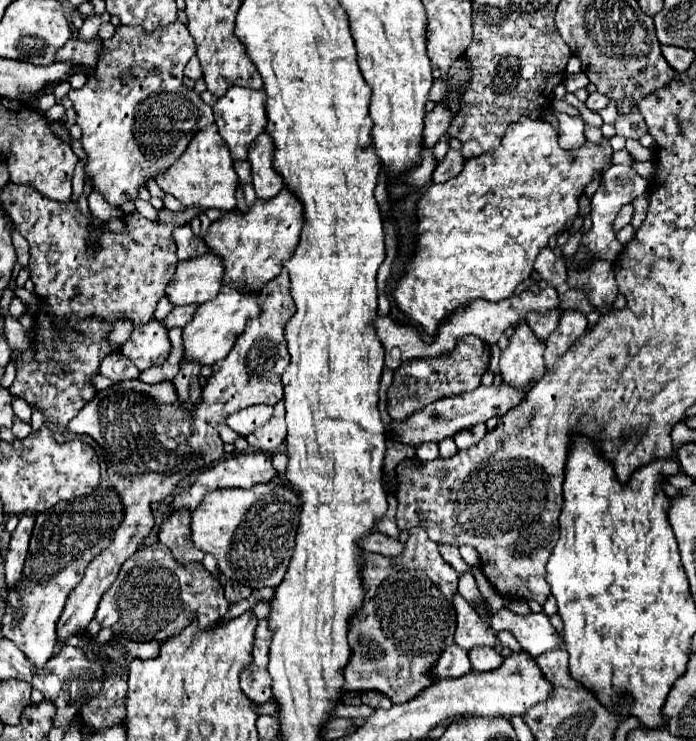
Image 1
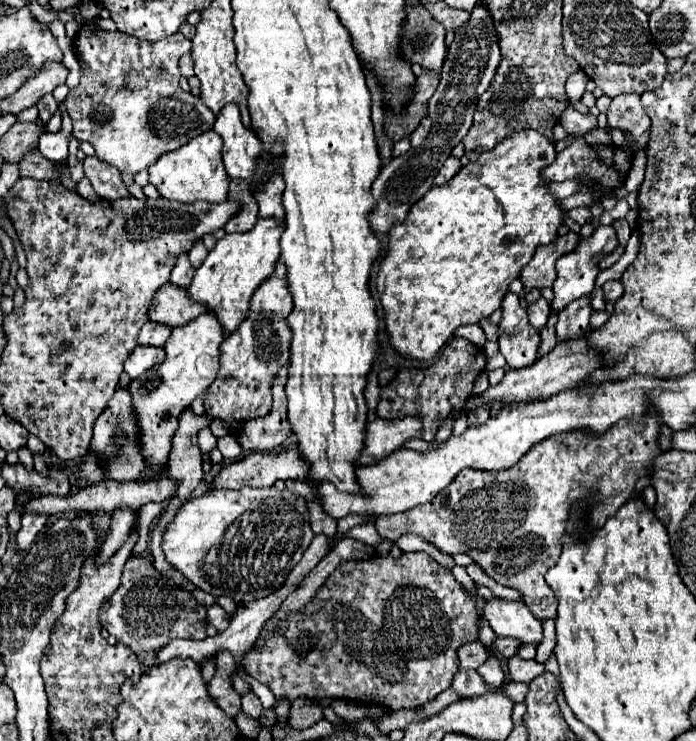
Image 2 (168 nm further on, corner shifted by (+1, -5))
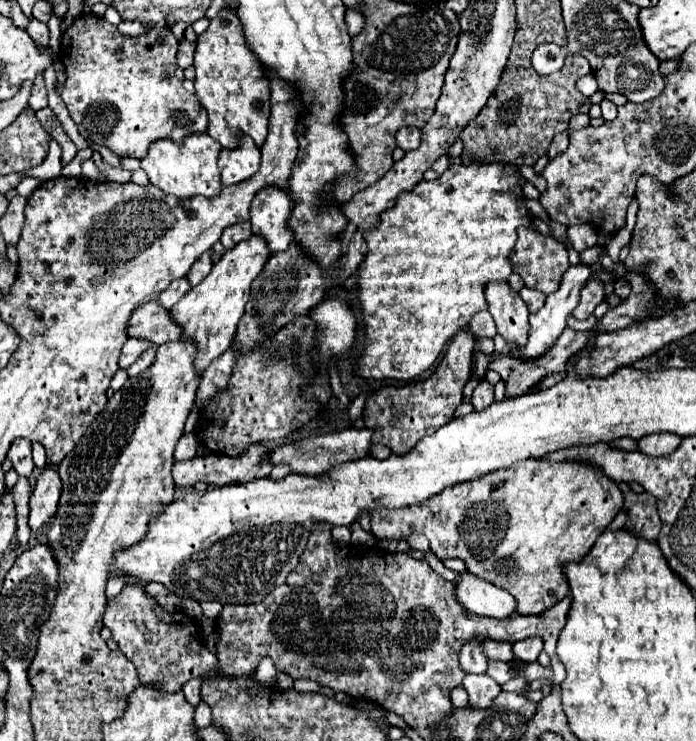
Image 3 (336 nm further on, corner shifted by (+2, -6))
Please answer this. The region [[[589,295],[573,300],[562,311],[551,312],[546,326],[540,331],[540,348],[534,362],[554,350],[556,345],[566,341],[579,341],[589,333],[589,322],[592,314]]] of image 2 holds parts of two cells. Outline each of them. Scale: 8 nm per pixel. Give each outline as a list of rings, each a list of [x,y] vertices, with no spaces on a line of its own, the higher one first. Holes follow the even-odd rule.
[[[589,295],[573,300],[559,311],[557,324],[555,325],[556,339],[559,344],[566,341],[579,341],[589,333],[589,322],[592,314],[592,306]]]
[[[554,311],[551,312],[550,317],[548,317],[548,322],[546,323],[546,326],[542,328],[540,331],[540,348],[538,350],[538,356],[534,362],[537,362],[537,360],[540,360],[542,356],[545,356],[548,354],[548,352],[554,350],[556,345],[559,345],[557,339],[556,339],[556,327],[555,325],[557,324],[558,320],[558,314],[559,312]]]

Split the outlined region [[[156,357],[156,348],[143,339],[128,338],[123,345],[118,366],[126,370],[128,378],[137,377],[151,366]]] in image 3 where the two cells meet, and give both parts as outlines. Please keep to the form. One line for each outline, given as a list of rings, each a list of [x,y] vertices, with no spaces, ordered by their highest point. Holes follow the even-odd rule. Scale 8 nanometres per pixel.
[[[128,338],[127,342],[123,345],[121,356],[119,356],[118,366],[121,370],[129,370],[129,367],[137,358],[150,347],[149,342],[143,339]]]
[[[150,346],[134,361],[129,370],[126,370],[128,378],[137,377],[141,372],[145,372],[151,366],[156,357],[156,348]]]

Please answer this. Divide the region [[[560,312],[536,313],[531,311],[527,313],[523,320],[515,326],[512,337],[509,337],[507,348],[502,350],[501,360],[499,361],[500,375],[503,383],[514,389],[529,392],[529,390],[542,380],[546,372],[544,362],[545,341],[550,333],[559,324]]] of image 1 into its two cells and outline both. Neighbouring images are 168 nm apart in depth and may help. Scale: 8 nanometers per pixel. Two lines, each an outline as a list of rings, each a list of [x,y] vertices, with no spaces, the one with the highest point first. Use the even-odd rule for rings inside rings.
[[[531,311],[524,318],[532,333],[535,333],[539,340],[545,342],[550,333],[555,330],[556,325],[559,324],[560,312],[536,313],[536,311]]]
[[[519,320],[507,348],[502,350],[499,361],[503,383],[514,389],[529,392],[542,380],[546,372],[545,343],[532,333],[525,320]]]

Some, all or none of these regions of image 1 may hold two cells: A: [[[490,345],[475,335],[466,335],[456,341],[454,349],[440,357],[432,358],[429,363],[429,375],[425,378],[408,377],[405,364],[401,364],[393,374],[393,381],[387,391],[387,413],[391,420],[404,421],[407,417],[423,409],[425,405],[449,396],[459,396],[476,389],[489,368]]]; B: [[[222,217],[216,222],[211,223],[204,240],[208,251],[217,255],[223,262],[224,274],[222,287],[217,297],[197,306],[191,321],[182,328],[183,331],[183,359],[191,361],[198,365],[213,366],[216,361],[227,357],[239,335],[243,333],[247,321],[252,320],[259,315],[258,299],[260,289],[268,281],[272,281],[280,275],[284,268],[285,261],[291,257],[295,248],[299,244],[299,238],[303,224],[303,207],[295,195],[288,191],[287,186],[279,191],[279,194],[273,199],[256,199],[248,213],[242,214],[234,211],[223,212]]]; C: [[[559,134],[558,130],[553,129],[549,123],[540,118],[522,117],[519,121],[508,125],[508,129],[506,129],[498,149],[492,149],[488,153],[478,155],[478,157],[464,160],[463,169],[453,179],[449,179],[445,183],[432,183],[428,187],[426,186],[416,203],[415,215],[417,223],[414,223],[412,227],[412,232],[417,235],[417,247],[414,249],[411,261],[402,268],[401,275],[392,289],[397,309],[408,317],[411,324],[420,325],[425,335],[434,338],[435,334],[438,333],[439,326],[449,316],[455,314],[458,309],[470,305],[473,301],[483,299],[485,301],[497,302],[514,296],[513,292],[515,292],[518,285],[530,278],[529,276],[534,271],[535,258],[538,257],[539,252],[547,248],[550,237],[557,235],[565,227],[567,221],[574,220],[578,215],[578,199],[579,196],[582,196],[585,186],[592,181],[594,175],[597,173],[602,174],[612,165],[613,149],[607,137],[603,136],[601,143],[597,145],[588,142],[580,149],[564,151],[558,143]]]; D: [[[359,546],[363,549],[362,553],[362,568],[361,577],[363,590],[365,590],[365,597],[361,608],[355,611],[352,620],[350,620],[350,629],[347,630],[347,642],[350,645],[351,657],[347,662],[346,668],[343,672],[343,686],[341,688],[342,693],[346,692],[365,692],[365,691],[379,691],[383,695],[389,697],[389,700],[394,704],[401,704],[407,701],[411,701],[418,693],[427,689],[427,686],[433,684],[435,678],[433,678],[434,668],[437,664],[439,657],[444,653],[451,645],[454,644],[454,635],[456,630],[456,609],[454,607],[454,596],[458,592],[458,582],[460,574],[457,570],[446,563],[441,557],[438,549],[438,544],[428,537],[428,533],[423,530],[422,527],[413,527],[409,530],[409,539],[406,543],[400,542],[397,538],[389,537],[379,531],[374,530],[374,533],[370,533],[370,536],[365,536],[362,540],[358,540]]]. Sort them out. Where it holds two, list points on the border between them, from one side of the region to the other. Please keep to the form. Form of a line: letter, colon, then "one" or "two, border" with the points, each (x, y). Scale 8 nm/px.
A: one
B: two, border (222, 285), (234, 286), (246, 293), (259, 292)
C: one
D: two, border (404, 543), (402, 550), (394, 556), (364, 552)

